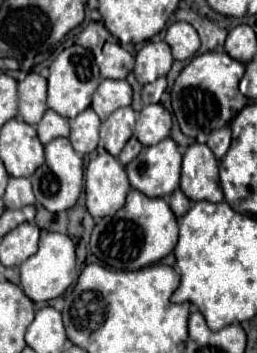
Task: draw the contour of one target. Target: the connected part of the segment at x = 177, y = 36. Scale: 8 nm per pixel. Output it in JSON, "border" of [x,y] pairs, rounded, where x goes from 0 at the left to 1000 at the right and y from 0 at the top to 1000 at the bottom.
{"border":[[[677,62],[646,85],[646,119],[669,136],[677,170],[732,170],[778,136],[770,91],[732,62]]]}

